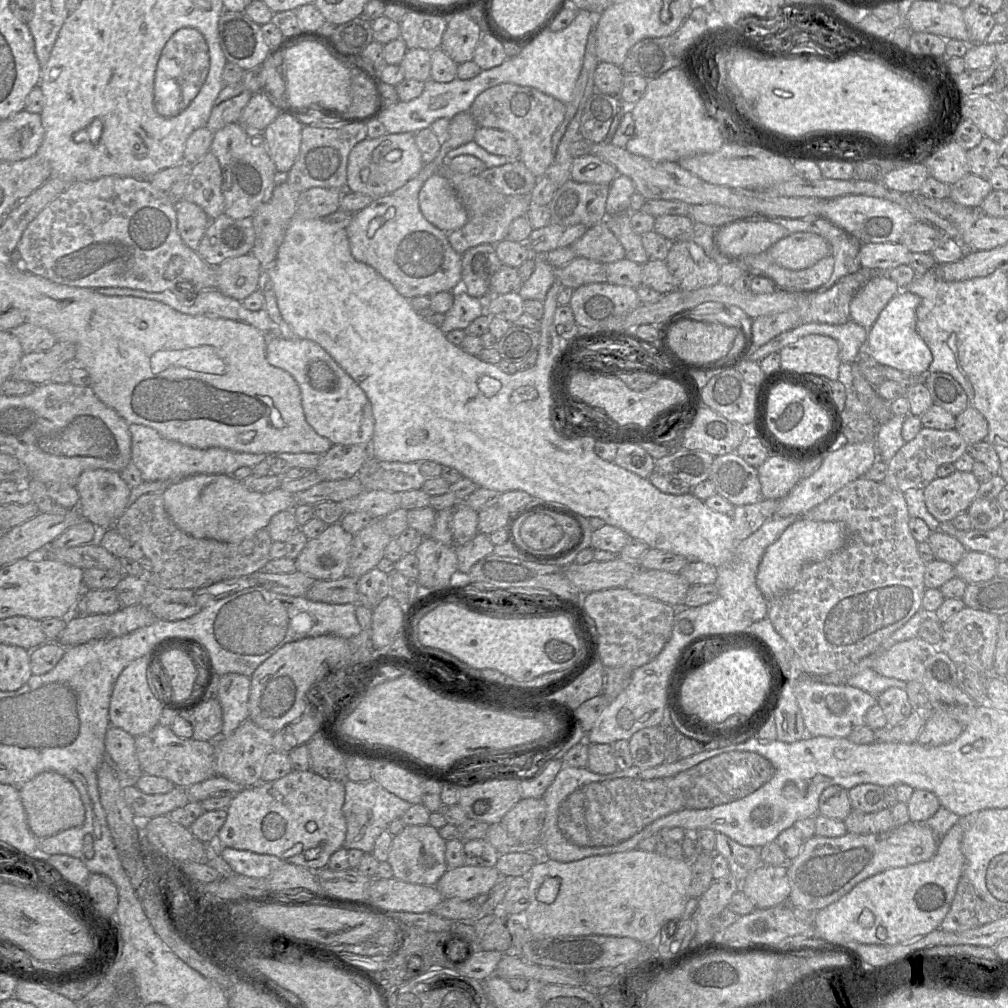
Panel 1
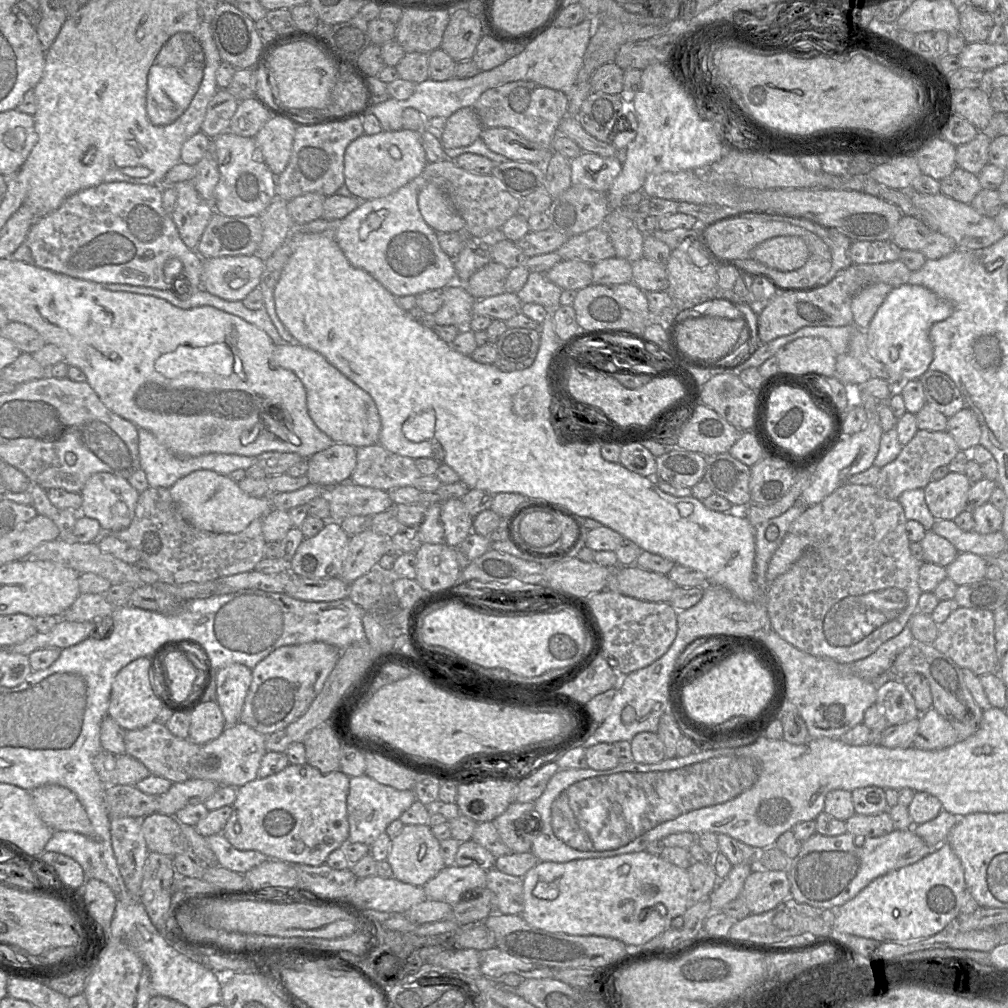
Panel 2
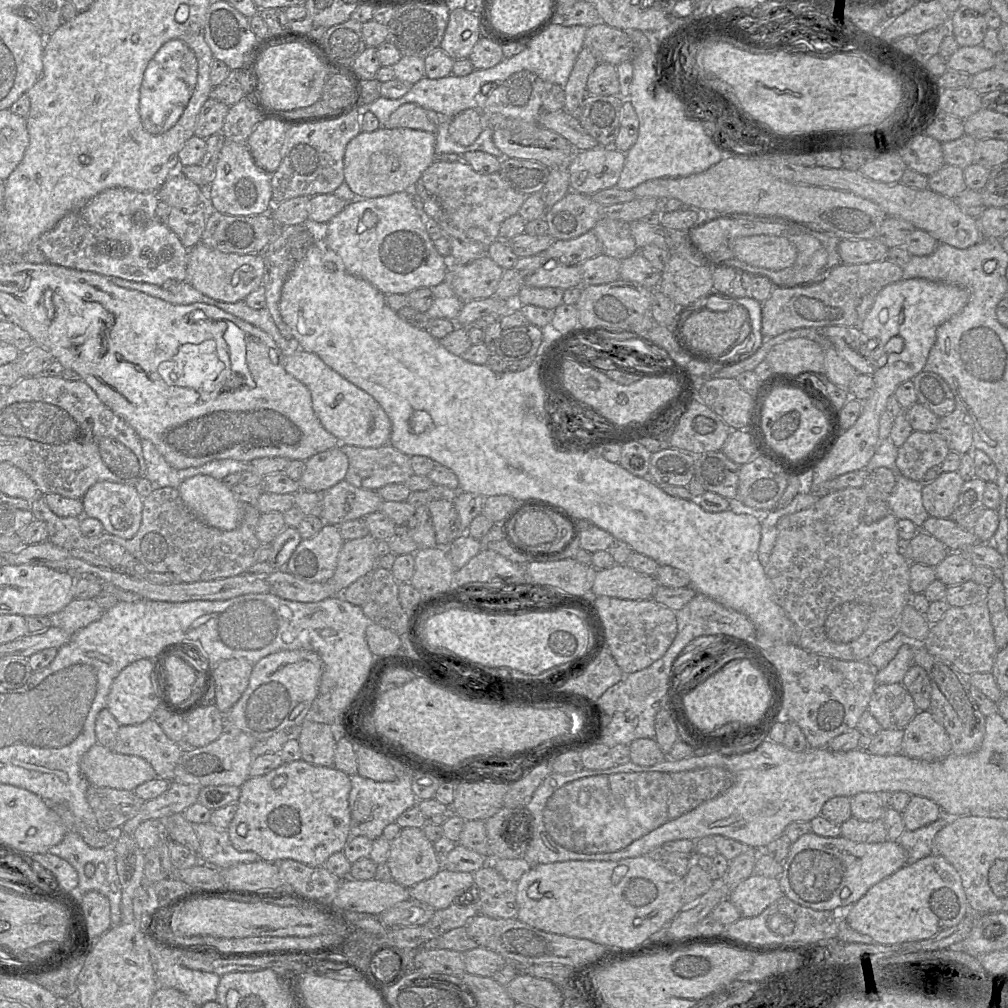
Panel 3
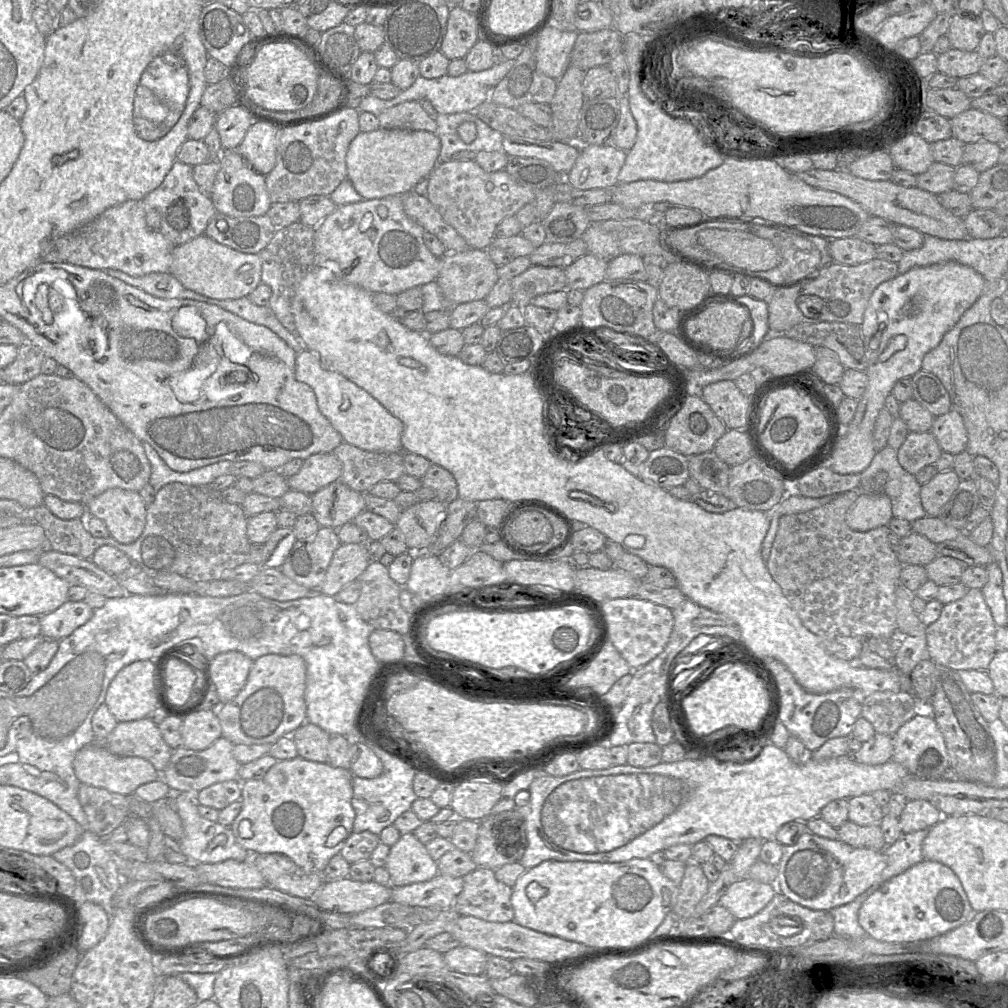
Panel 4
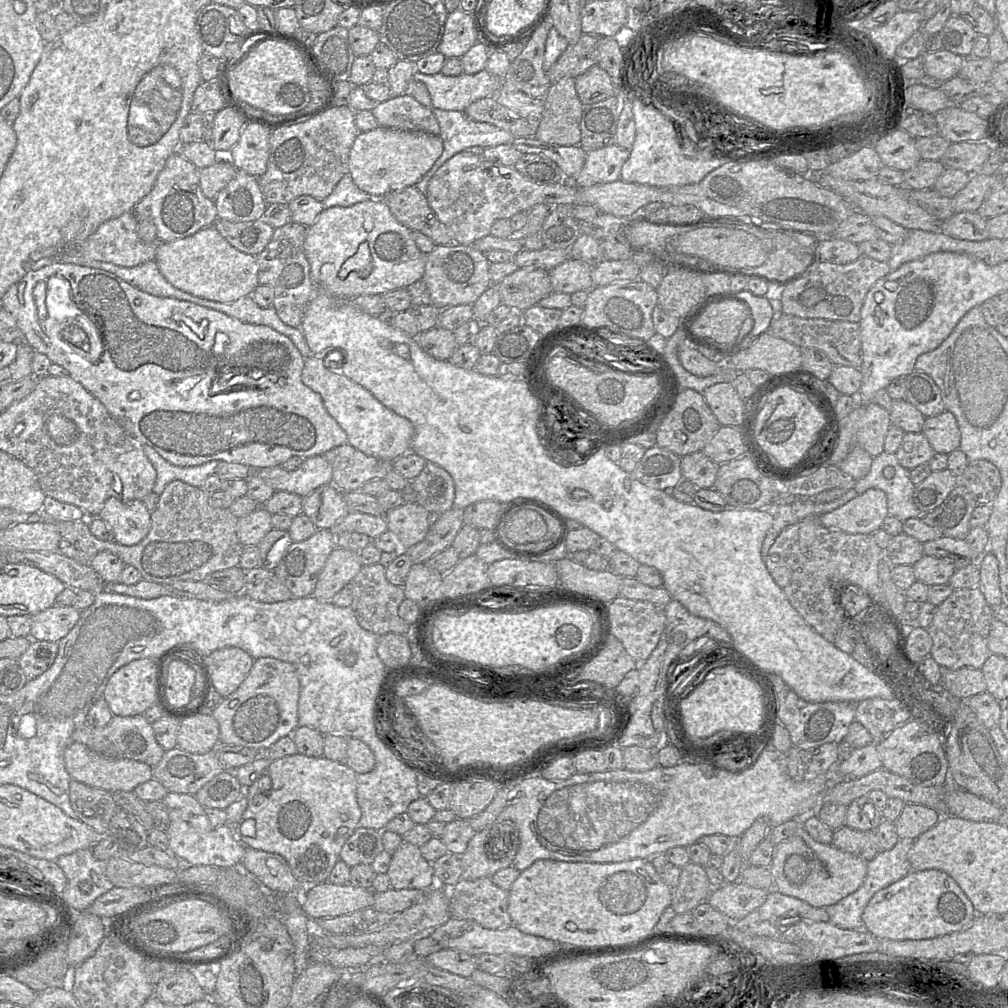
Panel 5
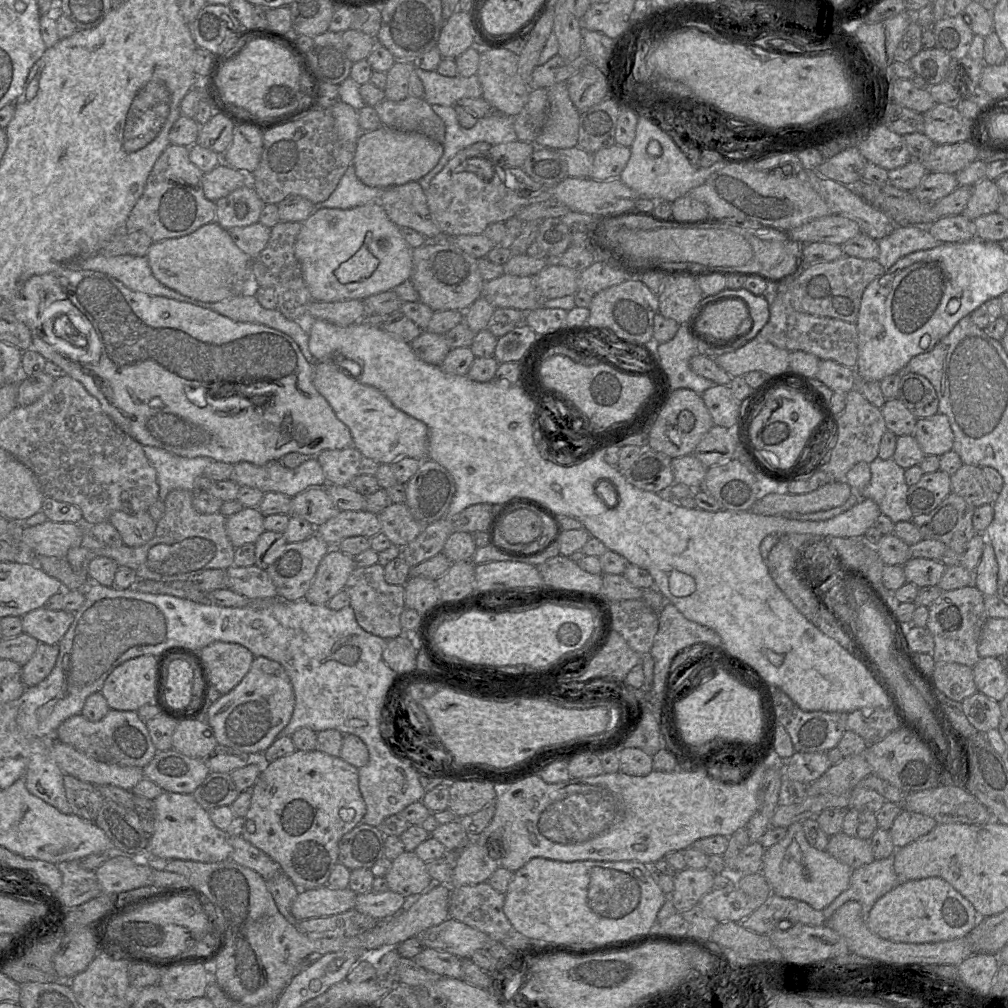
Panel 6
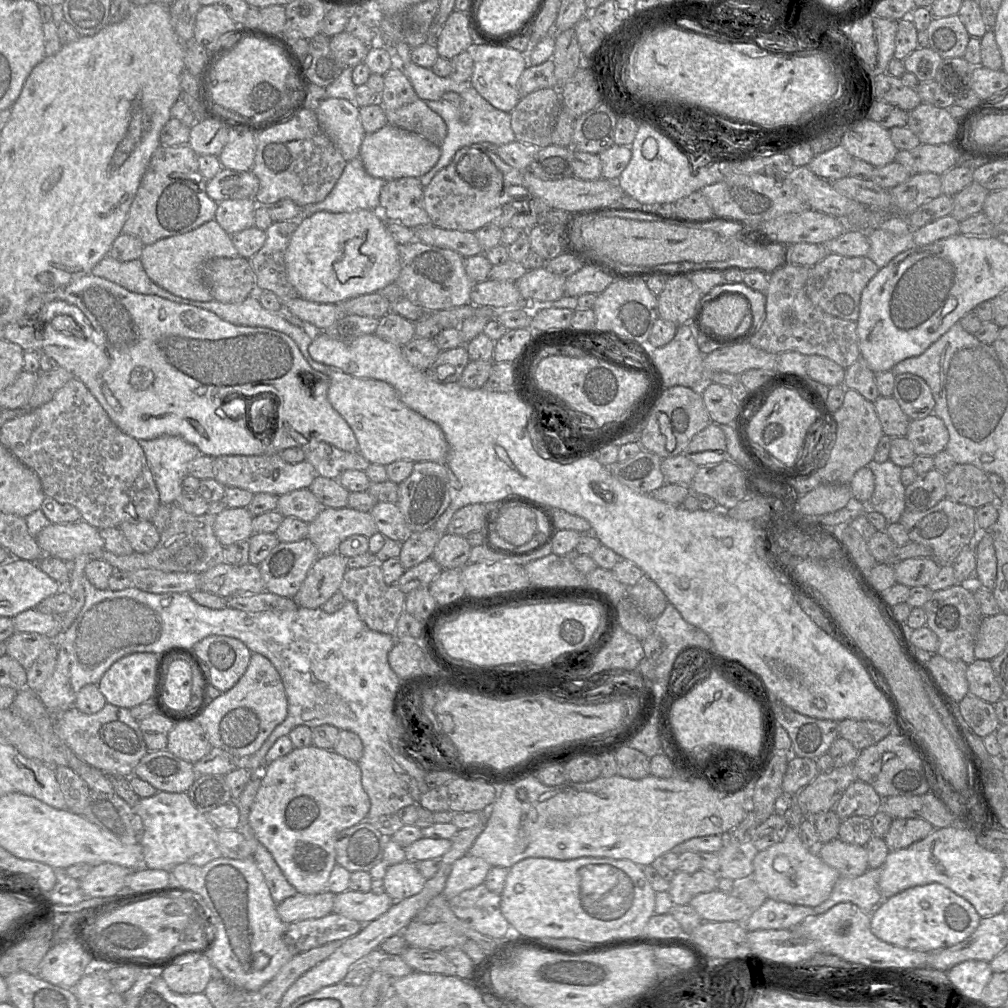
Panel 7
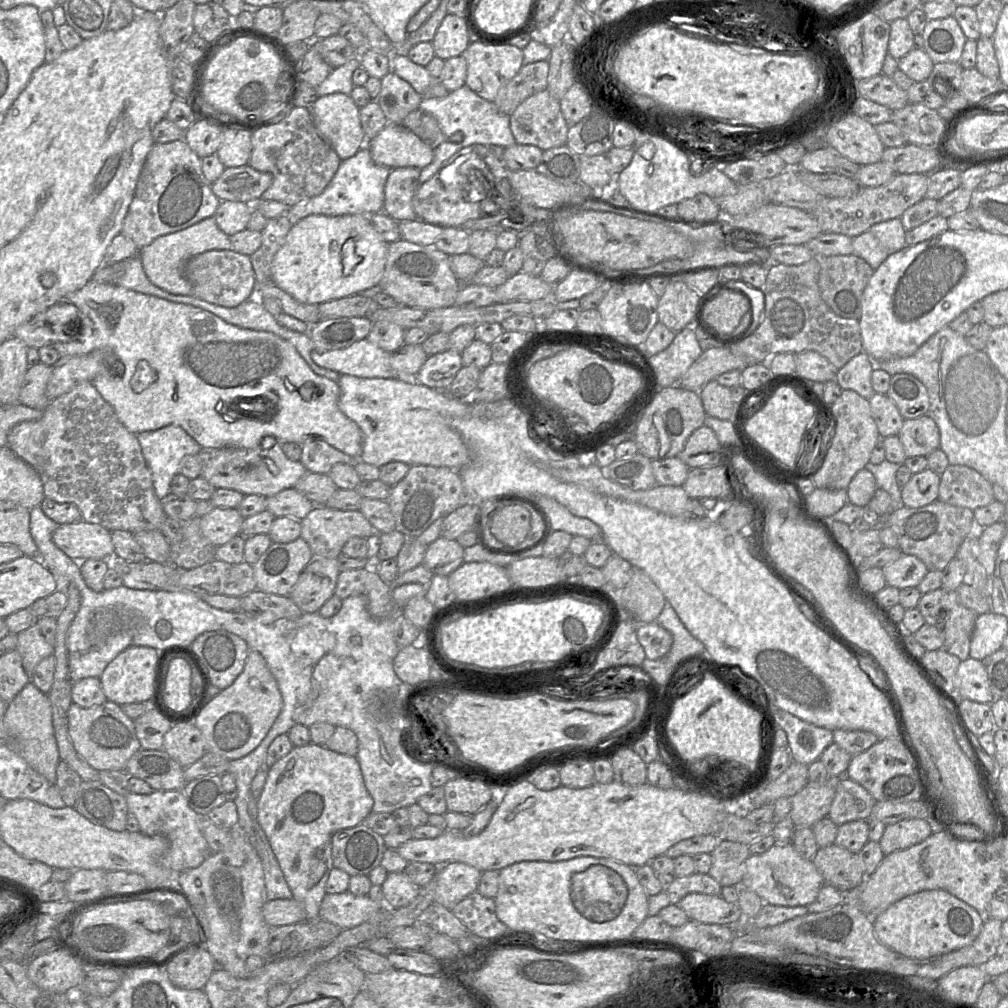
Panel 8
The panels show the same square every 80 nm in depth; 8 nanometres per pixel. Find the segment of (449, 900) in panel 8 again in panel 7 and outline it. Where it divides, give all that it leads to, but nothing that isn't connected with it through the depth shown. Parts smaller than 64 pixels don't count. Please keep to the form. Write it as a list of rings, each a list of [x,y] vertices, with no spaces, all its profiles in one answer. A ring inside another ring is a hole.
[[[466,854],[456,860],[443,889],[443,896],[449,900],[464,890],[482,884],[492,866],[484,859]]]

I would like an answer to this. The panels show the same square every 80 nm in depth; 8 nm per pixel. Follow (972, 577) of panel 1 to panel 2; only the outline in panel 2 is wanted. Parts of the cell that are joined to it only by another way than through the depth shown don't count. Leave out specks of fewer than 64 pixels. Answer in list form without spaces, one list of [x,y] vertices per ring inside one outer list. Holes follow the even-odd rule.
[[[962,552],[946,566],[947,577],[958,586],[978,582],[986,579],[985,574],[988,565],[985,557]]]

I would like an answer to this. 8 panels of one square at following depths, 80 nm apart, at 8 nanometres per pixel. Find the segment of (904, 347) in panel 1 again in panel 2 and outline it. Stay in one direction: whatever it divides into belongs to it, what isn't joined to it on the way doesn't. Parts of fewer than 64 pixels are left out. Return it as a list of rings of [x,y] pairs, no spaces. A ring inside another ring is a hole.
[[[907,283],[892,288],[865,330],[869,354],[887,368],[889,377],[886,381],[902,385],[906,381],[918,380],[929,370],[933,360],[930,328],[951,314],[951,304],[923,286]]]

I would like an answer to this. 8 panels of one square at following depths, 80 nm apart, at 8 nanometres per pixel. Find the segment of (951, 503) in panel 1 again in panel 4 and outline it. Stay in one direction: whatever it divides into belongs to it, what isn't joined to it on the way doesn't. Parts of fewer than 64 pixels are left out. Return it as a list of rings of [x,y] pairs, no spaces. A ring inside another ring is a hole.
[[[954,470],[938,472],[921,486],[920,497],[927,515],[938,517],[959,486],[961,479]]]

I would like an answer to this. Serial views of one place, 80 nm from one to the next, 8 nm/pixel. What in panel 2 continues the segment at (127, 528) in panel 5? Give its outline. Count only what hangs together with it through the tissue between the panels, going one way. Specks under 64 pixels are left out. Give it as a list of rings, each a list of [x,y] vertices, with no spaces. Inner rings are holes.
[[[109,472],[93,474],[80,493],[80,515],[96,519],[102,528],[110,531],[119,531],[131,524],[140,496],[127,479]]]

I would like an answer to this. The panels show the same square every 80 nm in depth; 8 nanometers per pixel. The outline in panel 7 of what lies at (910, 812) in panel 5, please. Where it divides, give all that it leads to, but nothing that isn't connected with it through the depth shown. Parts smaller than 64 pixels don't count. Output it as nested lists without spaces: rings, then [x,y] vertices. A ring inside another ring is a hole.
[[[920,818],[893,819],[883,839],[889,851],[895,851],[926,838],[934,829],[931,823]]]

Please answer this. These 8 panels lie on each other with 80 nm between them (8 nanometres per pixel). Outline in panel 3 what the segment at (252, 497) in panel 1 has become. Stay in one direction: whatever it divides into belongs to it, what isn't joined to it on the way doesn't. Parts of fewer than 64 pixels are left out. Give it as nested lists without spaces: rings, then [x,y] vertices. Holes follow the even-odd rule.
[[[195,475],[183,481],[178,487],[180,496],[186,506],[205,524],[220,530],[234,530],[242,522],[244,515],[244,504],[238,501],[231,487],[221,480],[209,475]]]

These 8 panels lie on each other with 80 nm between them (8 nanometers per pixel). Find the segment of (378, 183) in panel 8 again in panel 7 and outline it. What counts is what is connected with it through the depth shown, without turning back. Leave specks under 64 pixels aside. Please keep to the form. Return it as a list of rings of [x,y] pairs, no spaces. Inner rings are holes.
[[[355,157],[347,162],[341,176],[323,201],[303,207],[303,216],[318,211],[344,213],[359,209],[377,210],[380,191],[386,182],[369,175],[361,159]]]

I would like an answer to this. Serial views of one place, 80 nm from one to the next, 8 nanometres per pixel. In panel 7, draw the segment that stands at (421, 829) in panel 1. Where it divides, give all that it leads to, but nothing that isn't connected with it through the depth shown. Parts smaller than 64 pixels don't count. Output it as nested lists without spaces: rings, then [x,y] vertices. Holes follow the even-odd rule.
[[[407,859],[390,865],[384,878],[385,893],[393,901],[401,901],[419,893],[426,879],[419,872],[416,861]]]

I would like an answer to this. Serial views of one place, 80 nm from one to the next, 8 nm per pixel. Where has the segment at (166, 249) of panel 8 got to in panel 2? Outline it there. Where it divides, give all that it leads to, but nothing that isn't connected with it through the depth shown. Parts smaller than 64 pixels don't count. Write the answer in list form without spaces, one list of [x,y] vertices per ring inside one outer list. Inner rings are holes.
[[[255,254],[204,259],[202,289],[224,300],[242,301],[259,287],[264,262]]]

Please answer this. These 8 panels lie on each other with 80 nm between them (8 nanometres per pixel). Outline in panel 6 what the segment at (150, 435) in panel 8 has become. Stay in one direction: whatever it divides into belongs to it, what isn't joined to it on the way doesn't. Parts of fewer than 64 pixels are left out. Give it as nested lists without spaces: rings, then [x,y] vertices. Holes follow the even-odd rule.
[[[144,445],[144,453],[157,471],[159,499],[165,500],[174,489],[193,490],[195,479],[212,463],[210,457],[186,458],[153,446]]]

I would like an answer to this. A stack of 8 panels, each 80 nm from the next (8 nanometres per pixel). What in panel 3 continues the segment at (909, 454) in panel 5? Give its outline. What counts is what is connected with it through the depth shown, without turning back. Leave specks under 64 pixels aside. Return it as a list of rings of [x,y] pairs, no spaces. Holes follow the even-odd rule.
[[[913,431],[898,448],[896,465],[900,473],[914,481],[921,481],[927,471],[941,465],[950,449],[938,432]]]

